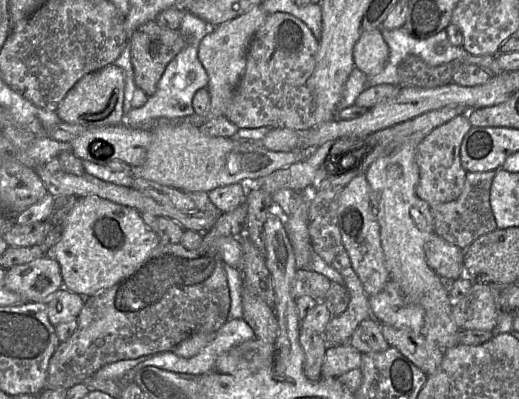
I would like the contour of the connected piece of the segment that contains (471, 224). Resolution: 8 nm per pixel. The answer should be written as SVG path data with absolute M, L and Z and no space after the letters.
M495 171L467 172L464 189L456 200L432 205L434 233L465 250L480 236L497 229L490 206L490 189L494 175Z

